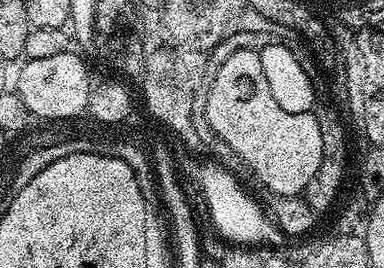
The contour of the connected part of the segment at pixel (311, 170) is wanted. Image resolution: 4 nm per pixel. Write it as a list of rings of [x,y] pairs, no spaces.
[[[258,50],[239,51],[221,64],[209,90],[207,104],[207,118],[213,132],[225,144],[229,144],[233,152],[245,160],[254,177],[259,177],[264,182],[266,189],[273,193],[299,196],[302,195],[309,180],[317,173],[321,165],[322,142],[321,128],[314,113],[294,114],[285,112],[273,100],[269,90],[269,83],[265,80],[264,69],[261,66],[261,56]]]

